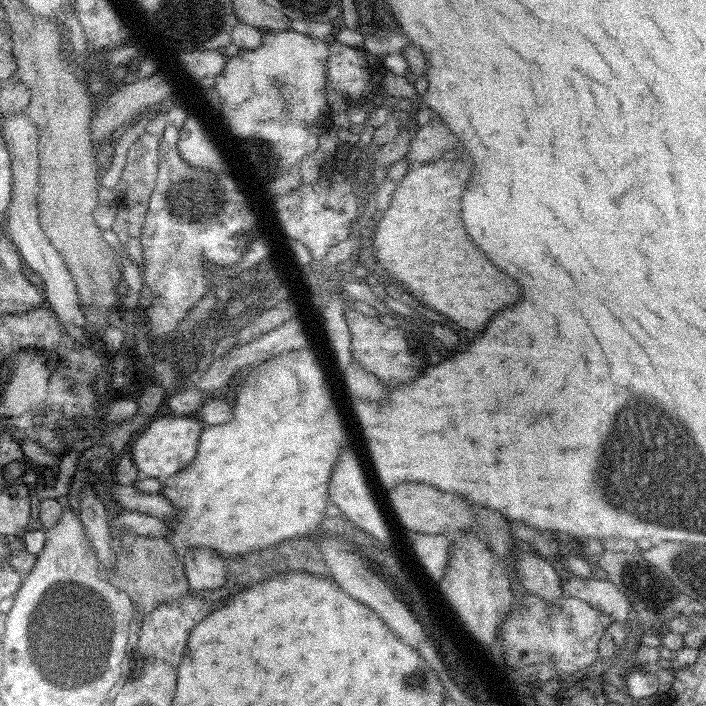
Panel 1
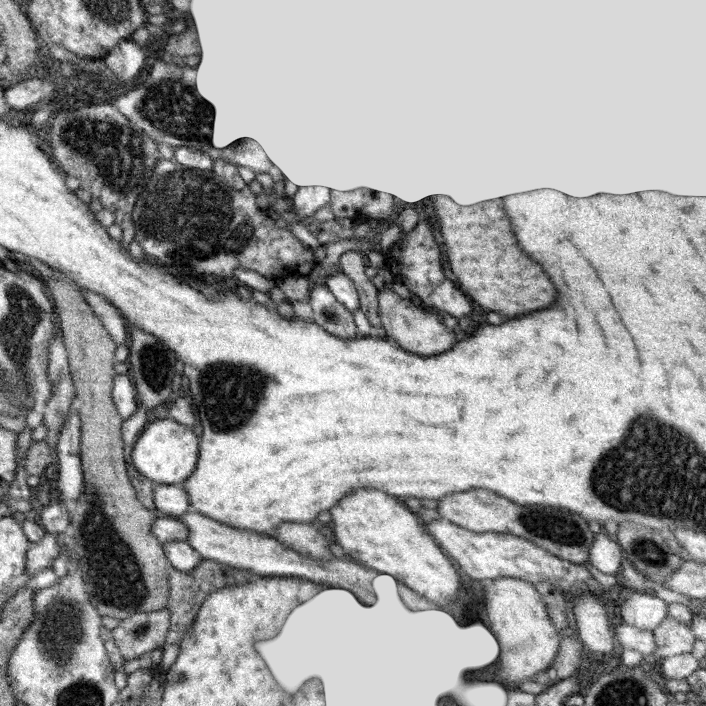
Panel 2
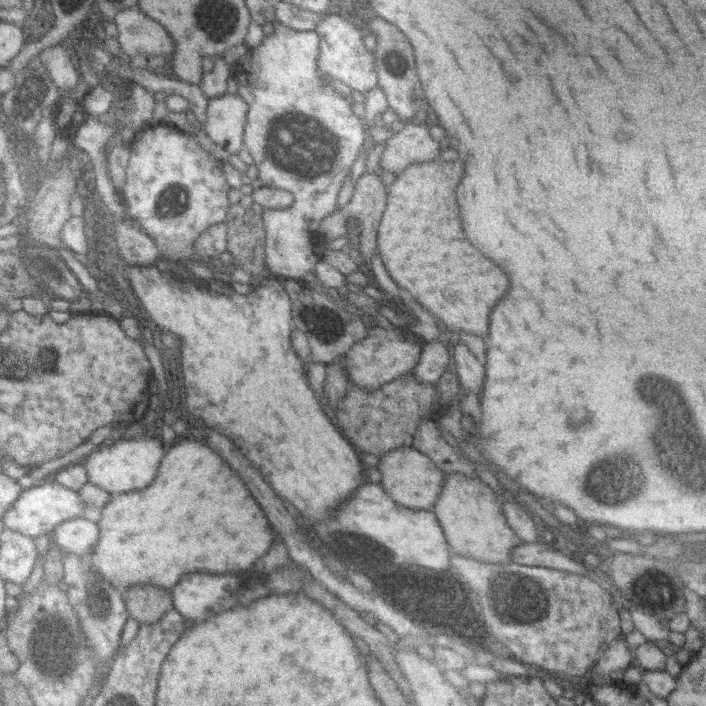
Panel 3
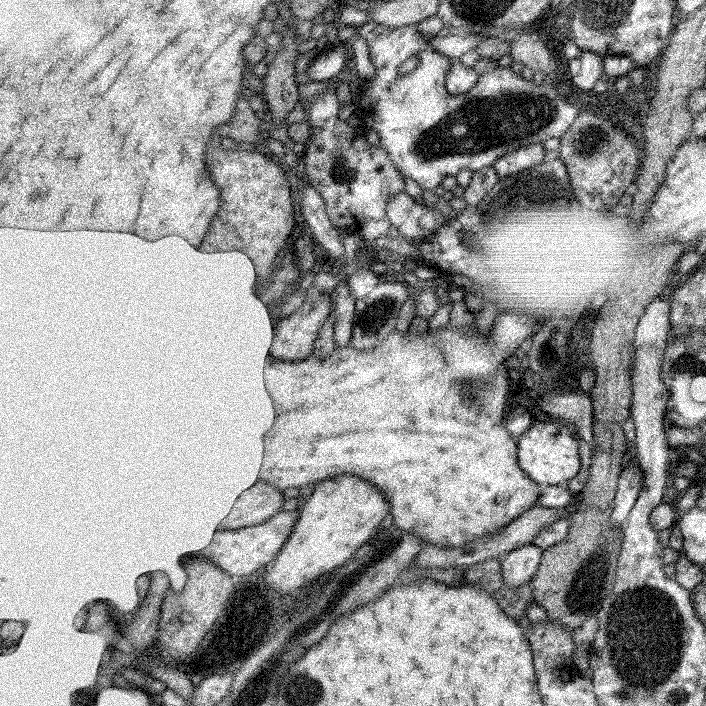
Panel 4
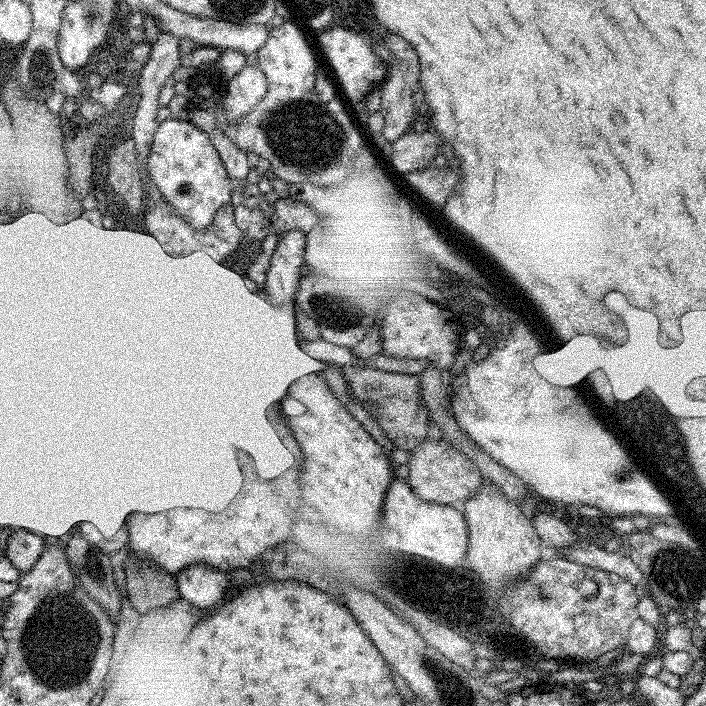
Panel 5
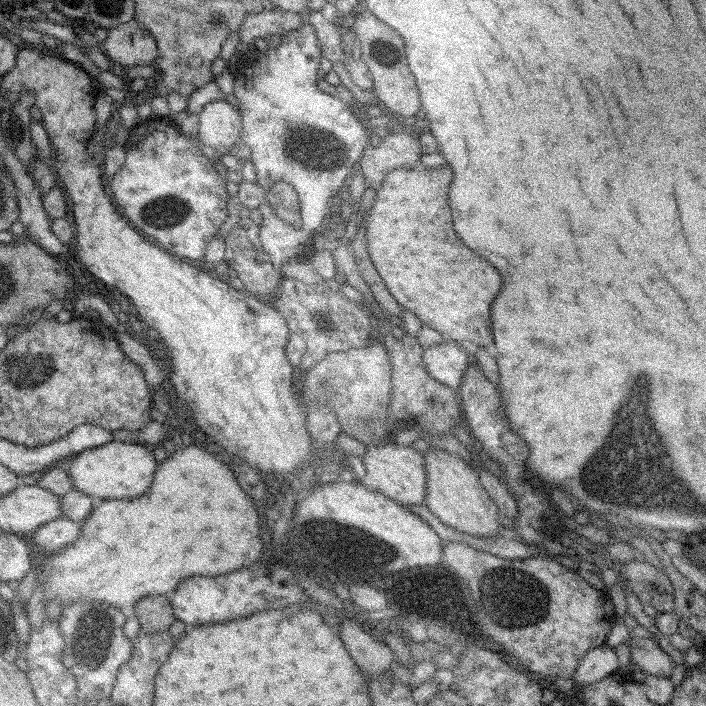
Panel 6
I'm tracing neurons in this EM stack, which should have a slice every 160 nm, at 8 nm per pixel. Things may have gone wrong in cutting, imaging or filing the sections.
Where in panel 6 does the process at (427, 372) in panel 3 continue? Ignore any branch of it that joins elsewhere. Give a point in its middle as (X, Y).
(447, 361)

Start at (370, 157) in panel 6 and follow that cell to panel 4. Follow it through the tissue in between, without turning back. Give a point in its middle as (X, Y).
(243, 127)

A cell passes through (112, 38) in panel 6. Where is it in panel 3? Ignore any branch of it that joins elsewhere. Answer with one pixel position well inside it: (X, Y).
(137, 34)

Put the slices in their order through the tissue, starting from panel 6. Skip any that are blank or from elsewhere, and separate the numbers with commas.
6, 3, 5, 1, 4, 2

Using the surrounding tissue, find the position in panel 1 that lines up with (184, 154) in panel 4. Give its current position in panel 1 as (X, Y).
(509, 160)

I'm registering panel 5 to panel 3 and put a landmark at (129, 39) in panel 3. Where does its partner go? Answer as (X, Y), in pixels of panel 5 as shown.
(139, 31)

